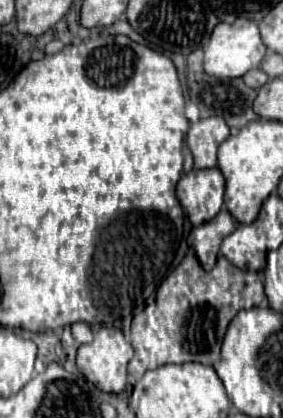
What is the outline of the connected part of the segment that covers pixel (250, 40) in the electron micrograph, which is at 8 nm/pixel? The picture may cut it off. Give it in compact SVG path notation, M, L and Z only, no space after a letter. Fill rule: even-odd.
M239 18L233 24L221 22L213 28L211 40L205 50L203 68L207 74L213 74L217 78L239 78L245 72L259 68L263 56L265 56L265 44L259 36L257 24L249 22L247 18Z

